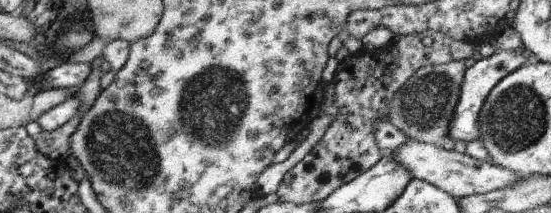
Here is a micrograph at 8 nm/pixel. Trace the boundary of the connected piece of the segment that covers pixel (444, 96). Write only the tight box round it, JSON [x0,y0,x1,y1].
[388,60,465,150]

